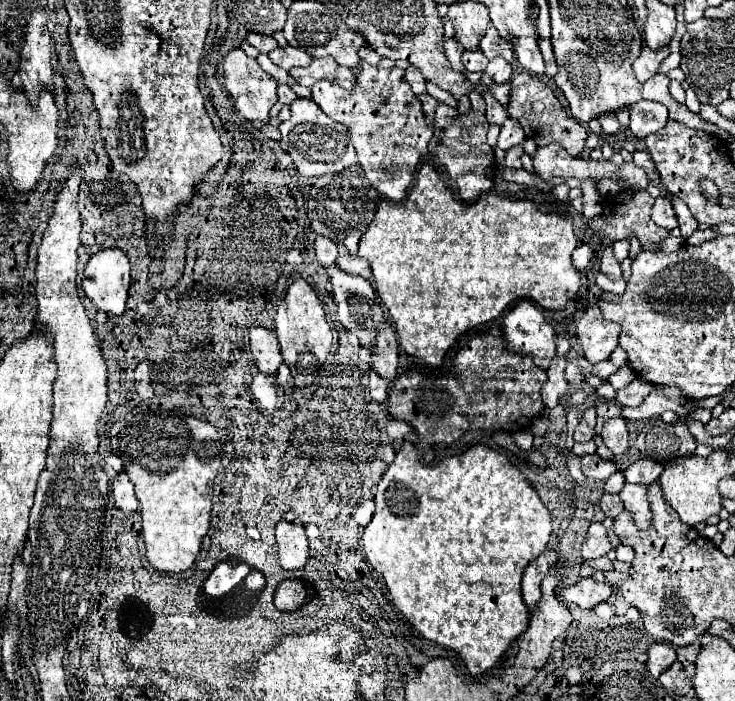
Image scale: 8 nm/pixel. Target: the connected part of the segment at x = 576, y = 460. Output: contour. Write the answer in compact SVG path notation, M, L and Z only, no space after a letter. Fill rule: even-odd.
M569 455L567 457L567 467L569 467L569 471L571 471L571 477L575 479L575 483L577 485L583 485L585 483L585 475L583 475L583 471L581 471L581 457L577 457L577 455Z

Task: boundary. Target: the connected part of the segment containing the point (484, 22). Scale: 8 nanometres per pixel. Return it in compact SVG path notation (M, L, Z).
M461 1L449 7L447 19L455 27L455 39L467 49L479 49L479 41L489 27L489 11L483 3Z

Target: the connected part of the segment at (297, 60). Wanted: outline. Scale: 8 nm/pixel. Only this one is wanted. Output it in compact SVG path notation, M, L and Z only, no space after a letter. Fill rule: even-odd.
M277 47L275 51L269 53L271 61L277 63L281 69L289 71L293 67L307 67L311 63L311 57L305 51L299 51L295 47Z

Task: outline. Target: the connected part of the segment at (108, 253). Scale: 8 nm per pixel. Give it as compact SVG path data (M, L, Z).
M103 249L91 255L83 291L97 311L107 315L123 315L129 291L129 259L119 249Z

